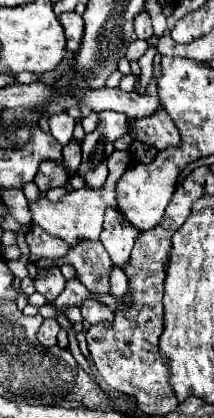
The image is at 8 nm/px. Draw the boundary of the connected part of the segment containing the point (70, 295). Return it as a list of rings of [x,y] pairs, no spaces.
[[[71,279],[65,283],[65,289],[59,297],[53,299],[53,305],[63,311],[67,307],[73,307],[73,305],[79,305],[81,301],[85,301],[87,297],[91,297],[91,293],[85,289],[85,285],[81,285],[81,281],[77,279]]]

